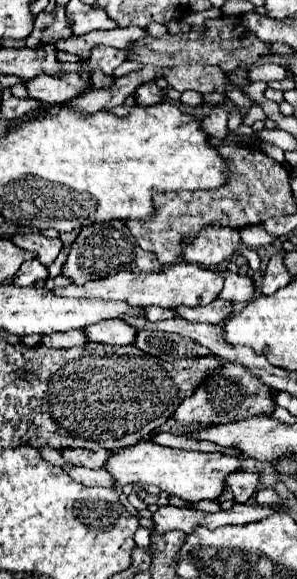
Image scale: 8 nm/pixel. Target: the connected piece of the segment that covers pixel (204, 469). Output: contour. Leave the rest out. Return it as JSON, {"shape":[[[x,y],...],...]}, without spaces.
{"shape":[[[142,441],[134,447],[126,447],[108,457],[104,467],[114,477],[116,487],[124,485],[156,485],[162,491],[180,497],[186,503],[196,503],[202,499],[218,499],[224,489],[224,477],[240,469],[240,461],[222,453],[200,453],[162,447],[154,441]]]}

